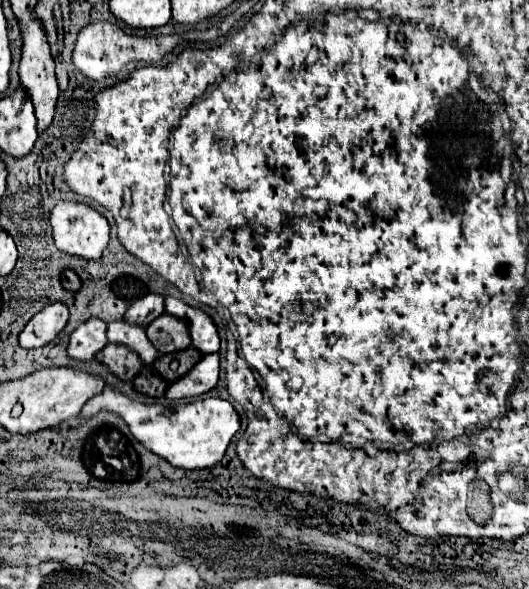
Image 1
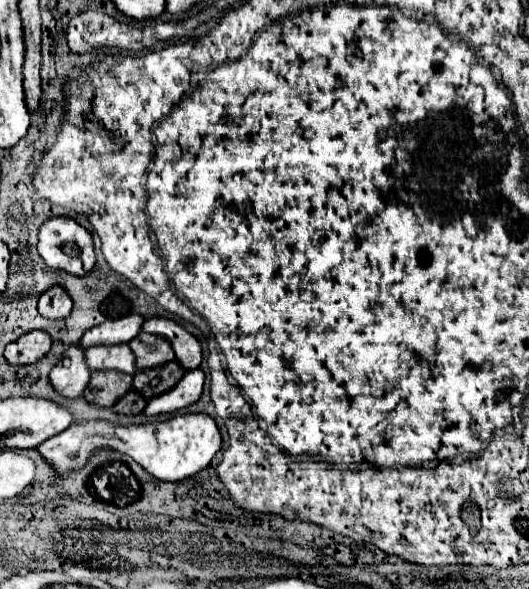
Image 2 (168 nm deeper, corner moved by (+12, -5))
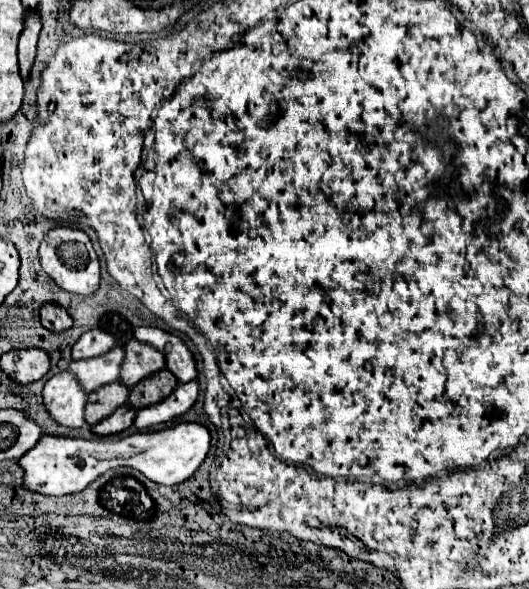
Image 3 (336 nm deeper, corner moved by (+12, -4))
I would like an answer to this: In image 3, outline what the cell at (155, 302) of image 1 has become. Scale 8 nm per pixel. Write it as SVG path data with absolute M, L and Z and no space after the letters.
M88 330L86 334L80 336L80 340L72 346L72 360L86 360L86 358L96 358L106 354L116 346L116 340L102 330Z

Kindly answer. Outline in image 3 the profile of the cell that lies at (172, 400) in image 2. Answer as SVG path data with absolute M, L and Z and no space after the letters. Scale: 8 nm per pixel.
M198 382L178 384L176 390L162 402L158 402L156 406L138 410L138 414L134 418L134 428L144 430L144 428L150 428L156 424L164 424L176 416L182 416L196 402L196 396L198 396Z

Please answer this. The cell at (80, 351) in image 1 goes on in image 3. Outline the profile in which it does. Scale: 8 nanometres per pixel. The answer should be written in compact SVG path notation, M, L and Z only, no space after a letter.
M66 370L50 378L42 390L42 398L54 422L66 428L84 426L84 404L88 396L84 394L74 374Z

